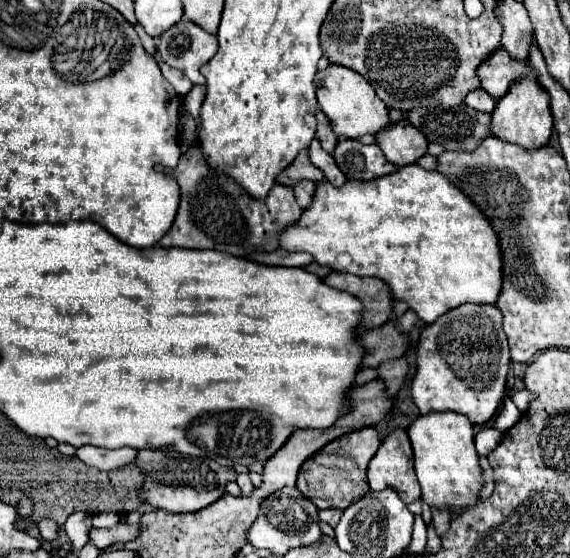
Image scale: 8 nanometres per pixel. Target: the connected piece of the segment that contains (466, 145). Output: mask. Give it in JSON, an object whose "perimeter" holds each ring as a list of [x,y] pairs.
{"perimeter":[[[417,107],[409,111],[409,123],[425,133],[429,143],[443,145],[445,151],[473,151],[481,145],[485,137],[493,137],[491,133],[491,115],[475,111],[471,107]]]}

